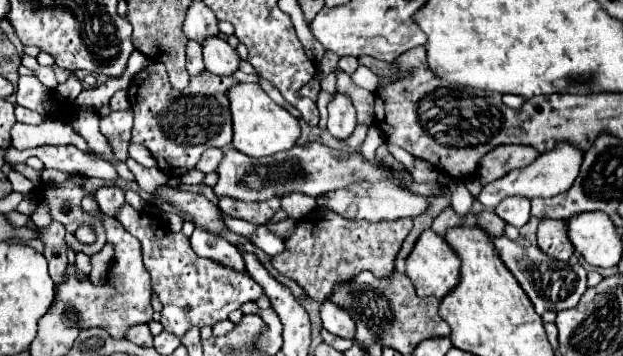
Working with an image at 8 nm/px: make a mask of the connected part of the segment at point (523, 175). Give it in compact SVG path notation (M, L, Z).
M559 143L553 151L539 155L537 161L531 163L529 167L515 169L513 173L507 173L505 177L501 177L497 181L487 183L483 187L483 191L479 193L477 201L481 205L485 205L487 209L495 209L495 205L499 205L505 197L511 197L511 195L535 199L535 197L553 197L553 195L565 193L573 185L573 181L575 181L575 177L579 173L581 161L583 161L583 151L579 151L571 143Z

